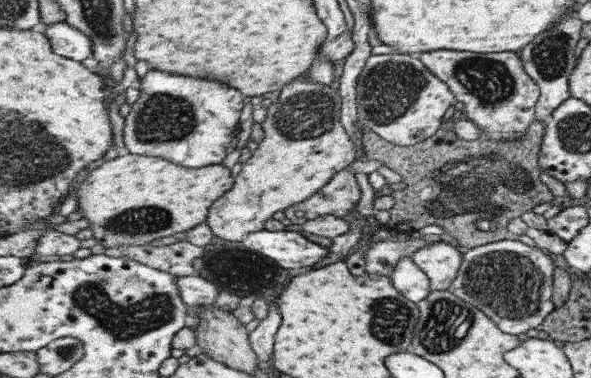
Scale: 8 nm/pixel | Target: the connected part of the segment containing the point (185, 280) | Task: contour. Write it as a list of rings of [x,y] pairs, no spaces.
[[[199,274],[177,277],[182,299],[190,306],[214,305],[221,289]]]

